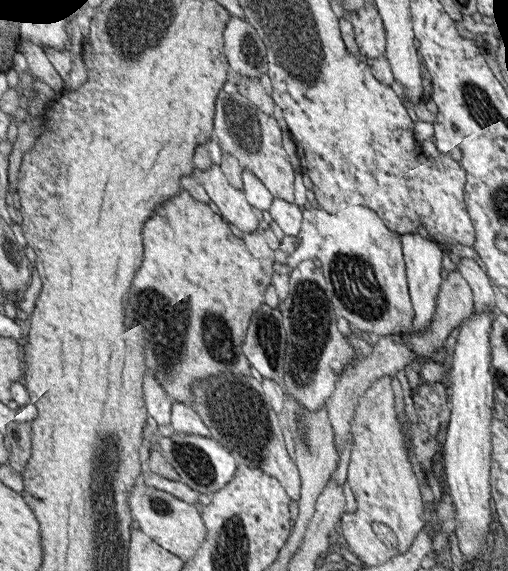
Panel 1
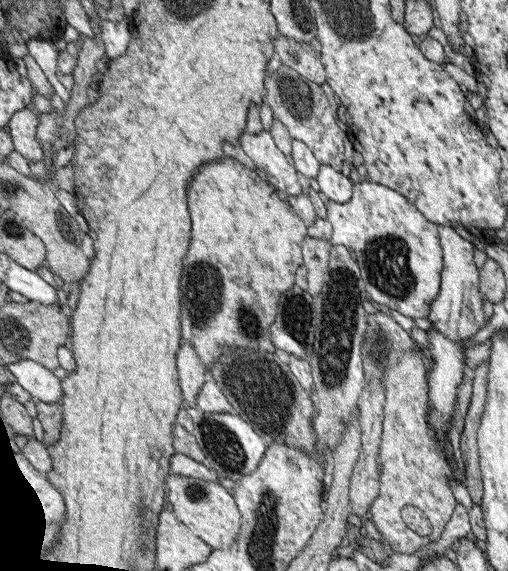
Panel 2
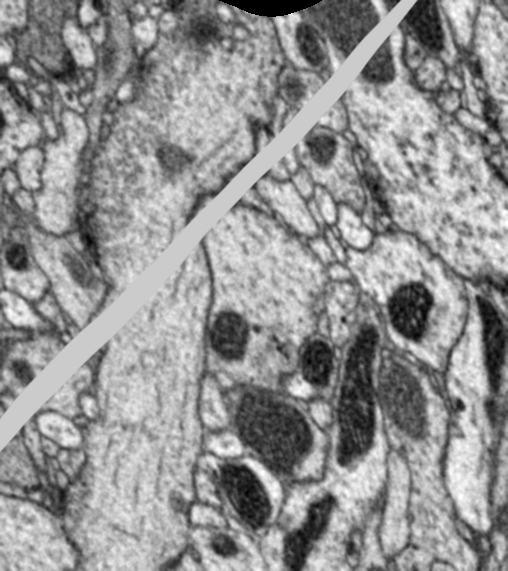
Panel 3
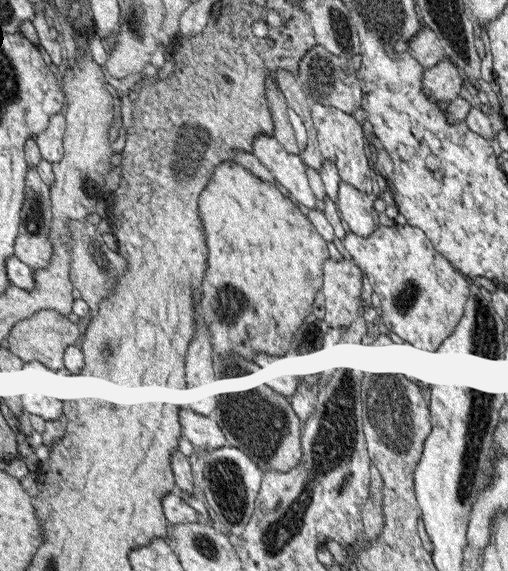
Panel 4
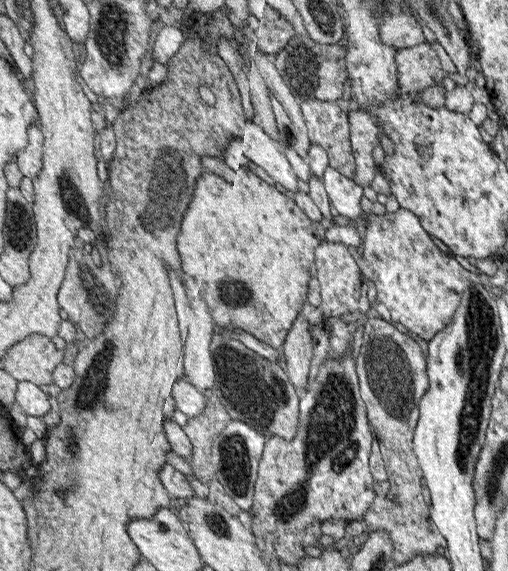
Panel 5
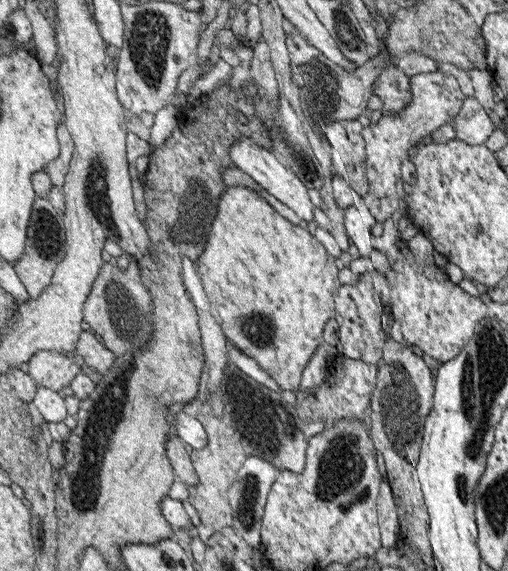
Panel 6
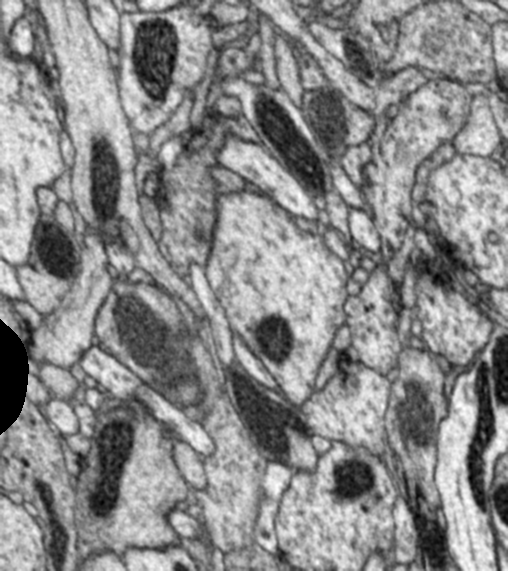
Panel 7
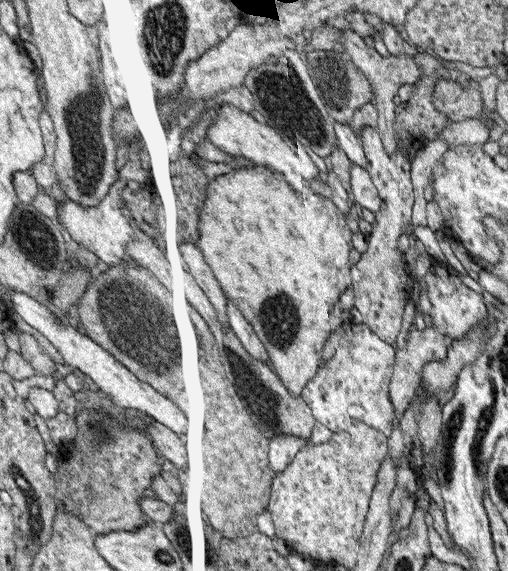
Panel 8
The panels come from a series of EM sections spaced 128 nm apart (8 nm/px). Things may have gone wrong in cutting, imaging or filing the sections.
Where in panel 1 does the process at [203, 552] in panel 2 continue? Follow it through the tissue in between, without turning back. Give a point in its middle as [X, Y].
[149, 563]

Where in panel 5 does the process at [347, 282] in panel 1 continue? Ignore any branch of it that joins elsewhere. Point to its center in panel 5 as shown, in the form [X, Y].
[421, 286]

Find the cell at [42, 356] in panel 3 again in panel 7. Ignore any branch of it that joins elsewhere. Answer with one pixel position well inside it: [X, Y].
[62, 382]

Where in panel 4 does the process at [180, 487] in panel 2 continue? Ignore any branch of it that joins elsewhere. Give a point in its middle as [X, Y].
[211, 562]

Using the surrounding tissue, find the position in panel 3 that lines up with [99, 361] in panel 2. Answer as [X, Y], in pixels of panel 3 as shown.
[116, 408]

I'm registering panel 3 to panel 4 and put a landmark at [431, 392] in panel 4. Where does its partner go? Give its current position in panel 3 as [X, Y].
[451, 380]

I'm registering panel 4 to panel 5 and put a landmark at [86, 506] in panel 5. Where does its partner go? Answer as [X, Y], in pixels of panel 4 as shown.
[94, 510]

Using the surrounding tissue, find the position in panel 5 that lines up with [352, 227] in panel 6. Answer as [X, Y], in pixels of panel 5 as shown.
[337, 189]

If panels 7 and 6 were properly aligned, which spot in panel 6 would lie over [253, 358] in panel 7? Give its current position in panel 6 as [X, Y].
[248, 352]

